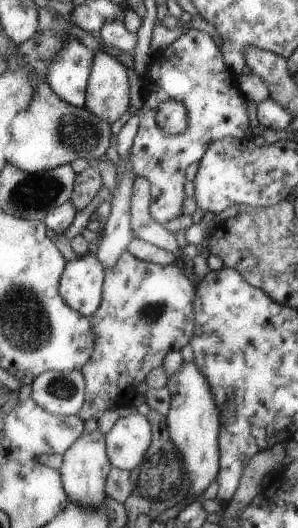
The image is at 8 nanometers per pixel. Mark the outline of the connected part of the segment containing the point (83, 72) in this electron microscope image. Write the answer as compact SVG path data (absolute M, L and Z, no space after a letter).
M79 38L70 40L67 48L52 60L50 84L60 97L77 107L86 107L96 52L82 44Z

